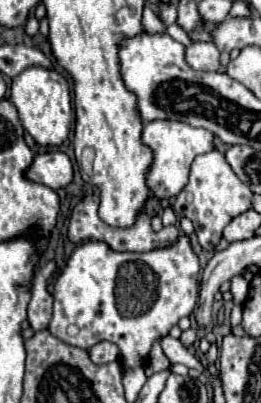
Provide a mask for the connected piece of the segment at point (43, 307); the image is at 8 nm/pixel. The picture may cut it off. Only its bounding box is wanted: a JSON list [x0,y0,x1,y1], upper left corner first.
[28,262,54,330]

